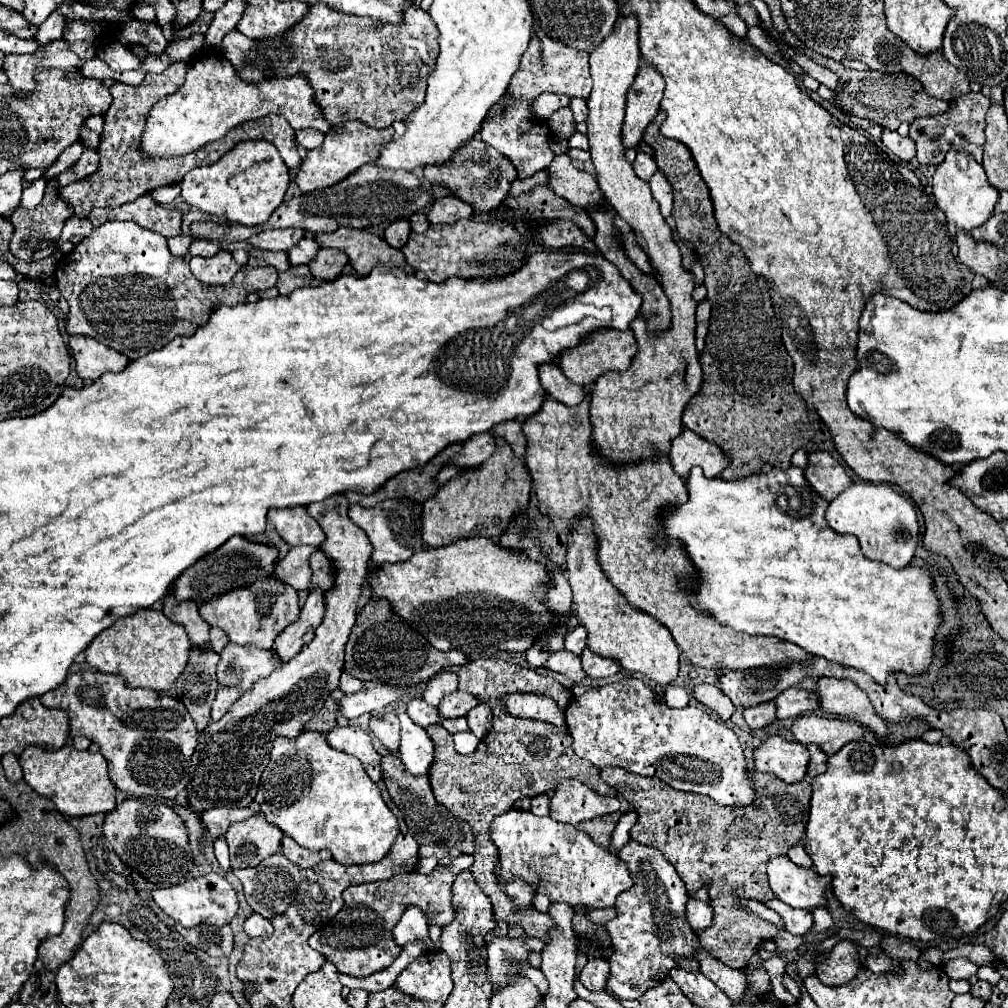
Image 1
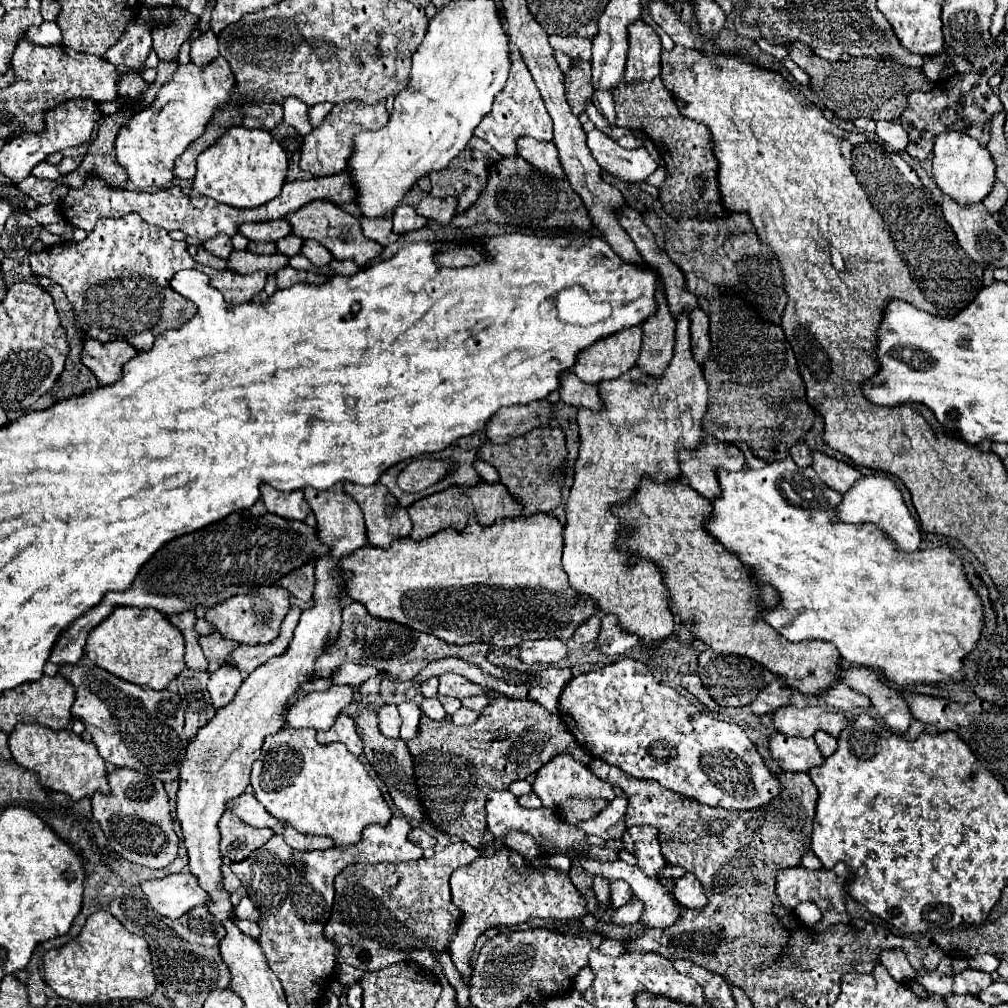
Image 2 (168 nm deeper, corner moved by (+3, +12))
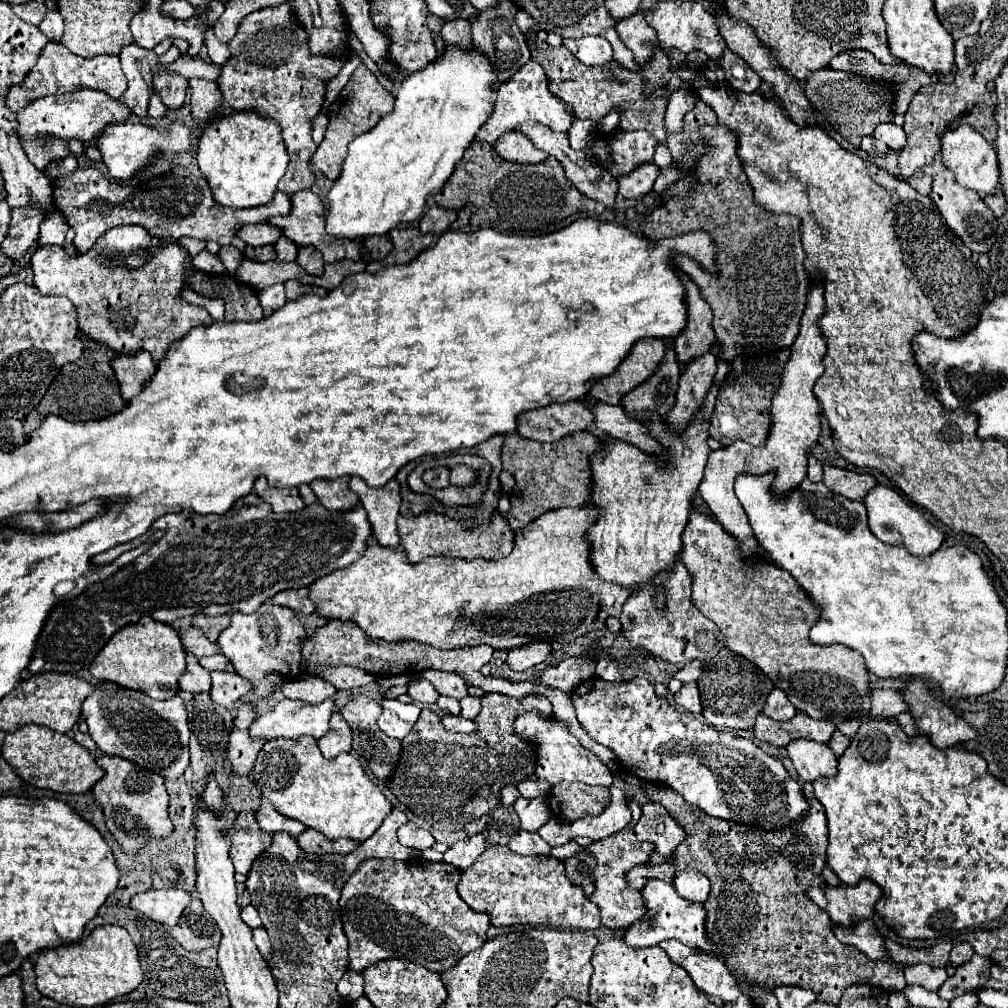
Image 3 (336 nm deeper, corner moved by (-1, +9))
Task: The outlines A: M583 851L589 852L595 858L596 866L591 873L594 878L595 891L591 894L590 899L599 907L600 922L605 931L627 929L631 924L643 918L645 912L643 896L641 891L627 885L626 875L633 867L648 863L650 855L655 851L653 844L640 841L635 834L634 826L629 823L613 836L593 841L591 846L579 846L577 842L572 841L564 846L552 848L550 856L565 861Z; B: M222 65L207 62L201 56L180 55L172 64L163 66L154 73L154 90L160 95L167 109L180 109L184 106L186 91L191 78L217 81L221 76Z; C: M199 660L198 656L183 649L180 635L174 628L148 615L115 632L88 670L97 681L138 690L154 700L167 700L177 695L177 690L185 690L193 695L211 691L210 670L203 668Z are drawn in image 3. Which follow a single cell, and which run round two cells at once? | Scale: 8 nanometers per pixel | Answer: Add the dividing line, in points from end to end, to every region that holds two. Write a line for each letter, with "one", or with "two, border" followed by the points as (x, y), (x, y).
A: one
B: two, border (164, 66), (182, 75), (187, 81)
C: two, border (186, 651), (185, 668), (177, 681), (180, 689)

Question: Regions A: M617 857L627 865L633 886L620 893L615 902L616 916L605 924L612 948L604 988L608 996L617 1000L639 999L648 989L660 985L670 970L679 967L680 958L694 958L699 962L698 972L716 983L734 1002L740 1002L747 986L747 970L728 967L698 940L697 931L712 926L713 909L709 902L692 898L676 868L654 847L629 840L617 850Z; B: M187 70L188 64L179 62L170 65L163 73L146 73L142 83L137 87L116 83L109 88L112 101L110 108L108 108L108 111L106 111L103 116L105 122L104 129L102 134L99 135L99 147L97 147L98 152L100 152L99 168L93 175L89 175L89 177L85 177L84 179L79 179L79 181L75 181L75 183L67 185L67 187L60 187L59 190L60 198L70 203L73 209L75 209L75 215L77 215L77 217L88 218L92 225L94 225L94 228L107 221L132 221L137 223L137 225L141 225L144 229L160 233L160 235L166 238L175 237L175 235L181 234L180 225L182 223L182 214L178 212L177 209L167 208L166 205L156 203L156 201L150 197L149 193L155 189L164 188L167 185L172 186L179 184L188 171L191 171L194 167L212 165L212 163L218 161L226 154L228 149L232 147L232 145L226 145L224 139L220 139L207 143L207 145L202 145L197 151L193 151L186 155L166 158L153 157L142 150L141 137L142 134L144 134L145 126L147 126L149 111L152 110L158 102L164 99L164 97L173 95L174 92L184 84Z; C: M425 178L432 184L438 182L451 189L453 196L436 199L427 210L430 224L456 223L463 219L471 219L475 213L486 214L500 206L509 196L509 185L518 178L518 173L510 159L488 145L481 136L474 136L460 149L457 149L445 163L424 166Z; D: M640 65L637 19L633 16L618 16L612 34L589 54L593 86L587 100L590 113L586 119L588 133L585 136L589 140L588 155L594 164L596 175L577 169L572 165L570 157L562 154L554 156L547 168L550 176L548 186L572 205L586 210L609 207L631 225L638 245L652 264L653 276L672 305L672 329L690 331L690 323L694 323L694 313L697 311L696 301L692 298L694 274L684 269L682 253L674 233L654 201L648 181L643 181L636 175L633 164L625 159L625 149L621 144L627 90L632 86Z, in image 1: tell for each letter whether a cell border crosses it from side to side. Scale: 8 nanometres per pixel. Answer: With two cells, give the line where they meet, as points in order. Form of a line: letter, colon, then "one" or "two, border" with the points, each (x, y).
A: two, border (690, 896), (685, 904), (685, 918), (687, 923), (696, 932)
B: two, border (148, 194), (140, 195), (133, 200), (119, 205), (95, 207), (87, 215), (88, 217)
C: two, border (453, 196), (465, 200), (475, 212)
D: two, border (595, 176), (600, 191), (607, 206)

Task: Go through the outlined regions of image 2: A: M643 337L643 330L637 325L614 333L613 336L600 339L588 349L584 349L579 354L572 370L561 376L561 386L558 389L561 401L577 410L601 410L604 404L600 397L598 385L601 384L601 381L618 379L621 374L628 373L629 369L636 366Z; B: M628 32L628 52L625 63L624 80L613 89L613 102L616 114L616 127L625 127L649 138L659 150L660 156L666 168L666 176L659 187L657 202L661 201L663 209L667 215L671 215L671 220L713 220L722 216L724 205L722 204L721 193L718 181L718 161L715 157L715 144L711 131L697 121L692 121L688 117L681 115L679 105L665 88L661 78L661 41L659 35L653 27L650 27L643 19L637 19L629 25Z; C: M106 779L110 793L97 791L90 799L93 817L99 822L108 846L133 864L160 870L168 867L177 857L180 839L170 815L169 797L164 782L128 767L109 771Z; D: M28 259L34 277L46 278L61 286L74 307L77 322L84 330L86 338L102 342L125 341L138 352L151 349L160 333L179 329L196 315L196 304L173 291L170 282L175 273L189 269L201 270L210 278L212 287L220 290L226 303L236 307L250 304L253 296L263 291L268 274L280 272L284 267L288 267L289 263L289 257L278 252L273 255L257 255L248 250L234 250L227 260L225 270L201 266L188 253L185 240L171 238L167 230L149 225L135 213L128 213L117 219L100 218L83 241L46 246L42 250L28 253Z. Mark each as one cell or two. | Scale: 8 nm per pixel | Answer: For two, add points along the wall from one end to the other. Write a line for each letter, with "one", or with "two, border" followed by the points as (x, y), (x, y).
A: two, border (571, 370), (587, 384), (597, 386)
B: two, border (659, 74), (649, 80), (623, 80)
C: one
D: two, border (227, 269), (240, 274), (248, 274), (255, 271), (264, 271), (267, 274)

